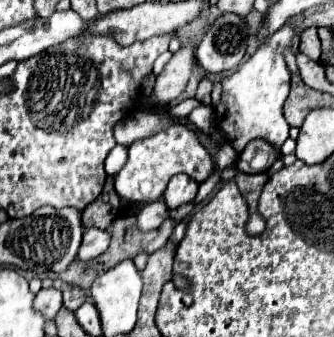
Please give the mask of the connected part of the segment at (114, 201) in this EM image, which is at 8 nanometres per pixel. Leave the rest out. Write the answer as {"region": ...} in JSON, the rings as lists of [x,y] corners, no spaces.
{"region":[[[108,177],[102,195],[82,211],[82,225],[106,229],[114,221],[116,209],[118,209],[118,197],[114,193],[114,179]]]}

